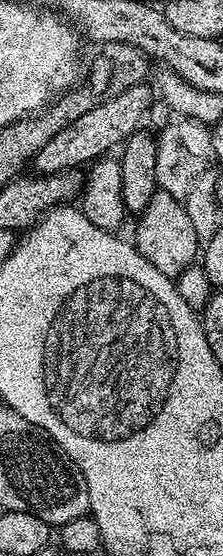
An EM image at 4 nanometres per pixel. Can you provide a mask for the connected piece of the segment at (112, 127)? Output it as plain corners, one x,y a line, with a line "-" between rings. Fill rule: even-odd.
143,83
126,89
120,95
106,100
100,107
88,111
62,131
58,131
36,154
32,162
33,168
36,167
35,170
39,174
46,176
69,172
82,164
85,166
99,160
109,154
112,147
121,146
131,134
137,132
153,102
154,93
149,84

